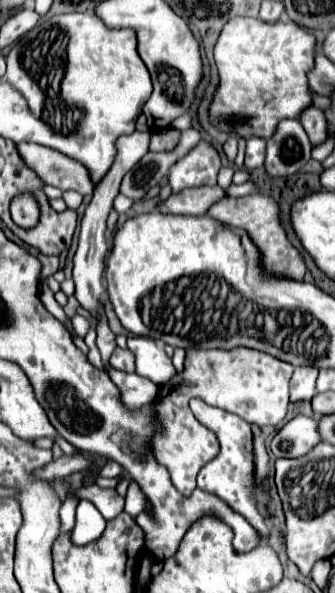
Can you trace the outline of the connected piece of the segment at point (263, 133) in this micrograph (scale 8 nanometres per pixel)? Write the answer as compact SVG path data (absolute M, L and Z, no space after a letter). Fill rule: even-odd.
M234 18L224 28L214 48L220 86L210 106L210 122L220 132L270 138L284 118L300 118L312 106L308 72L314 68L316 36L292 20L264 22L260 18Z

